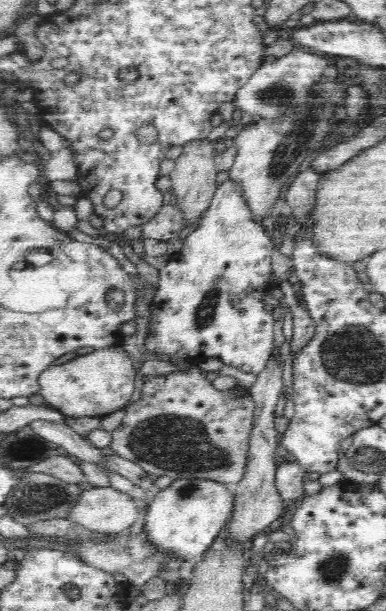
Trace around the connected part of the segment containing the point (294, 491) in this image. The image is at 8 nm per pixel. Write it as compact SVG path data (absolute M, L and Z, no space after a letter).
M285 461L276 469L275 482L281 500L287 509L293 507L305 494L305 470L297 462Z

